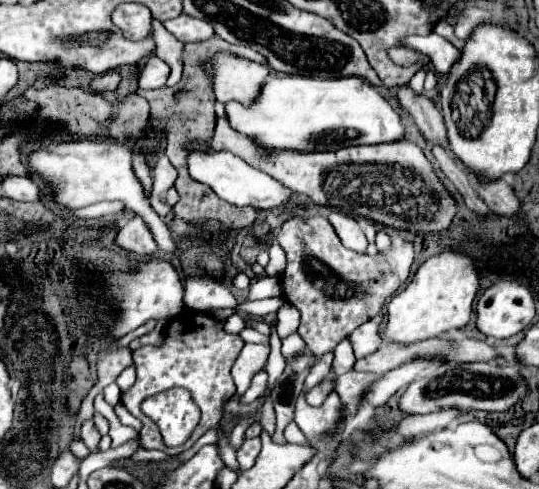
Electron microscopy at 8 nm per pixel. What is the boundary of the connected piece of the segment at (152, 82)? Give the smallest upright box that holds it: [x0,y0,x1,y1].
[139,55,169,89]

